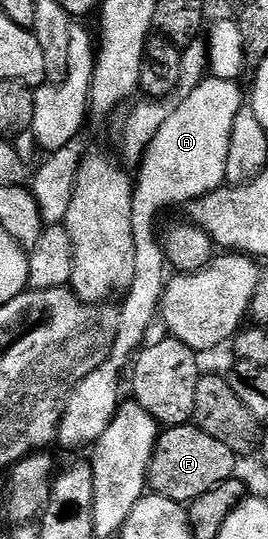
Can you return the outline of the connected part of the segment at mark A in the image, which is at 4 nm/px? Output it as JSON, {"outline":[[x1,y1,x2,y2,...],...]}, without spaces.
{"outline":[[213,75,207,76,192,92,183,96,182,103,176,105,165,120,164,125,153,137,152,143,147,147,142,162,138,166,138,177,133,182,132,199,132,235,134,243,134,278,129,289,121,298,122,310,118,313,118,330,113,330,112,344,109,354,98,369,94,369,73,389,69,390,66,404,62,407,62,418,58,424,57,444,66,449,78,449,81,445,93,446,96,441,107,431,108,425,120,410,120,398,118,399,118,376,122,368,143,348,142,340,150,329,150,324,156,321,160,313,162,293,166,289,168,280,168,262,166,250,160,244,154,233,155,218,164,209,176,205,188,205,207,193,212,193,221,188,226,181,228,147,232,123,239,110,244,107,244,93,239,89,240,85,235,81,216,79]]}

